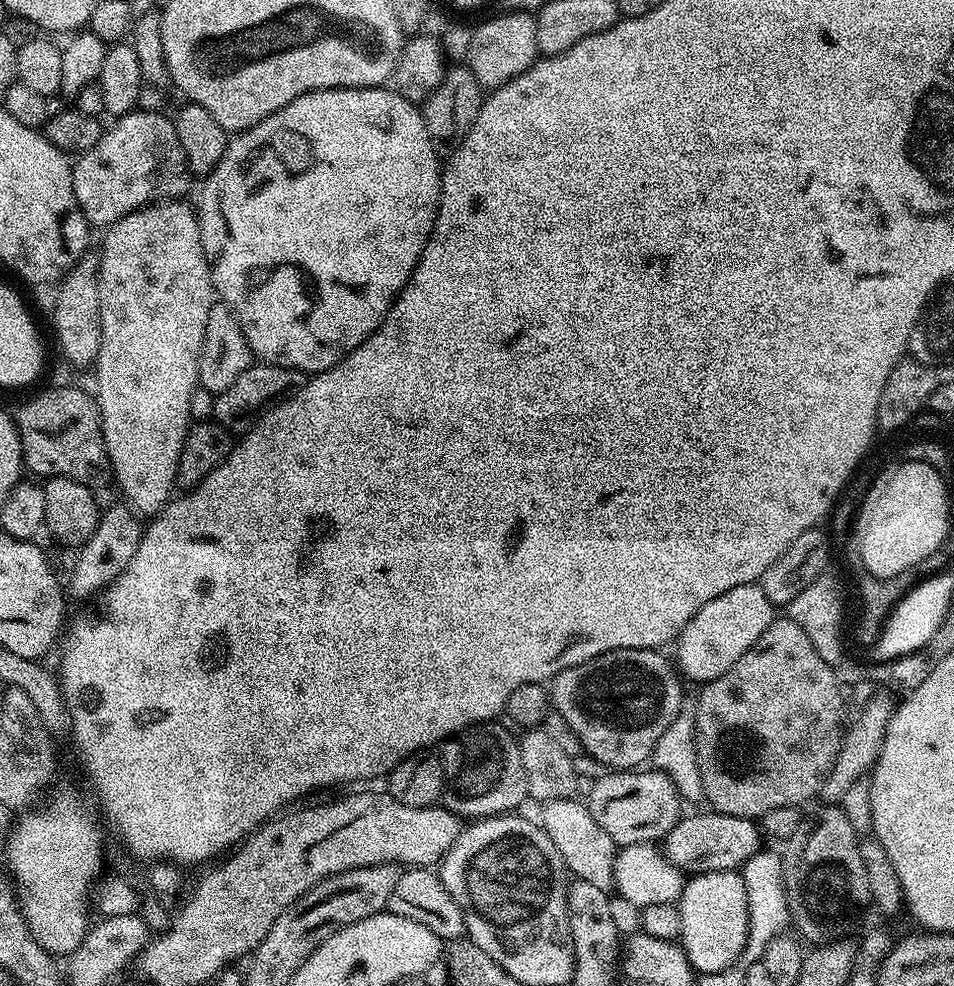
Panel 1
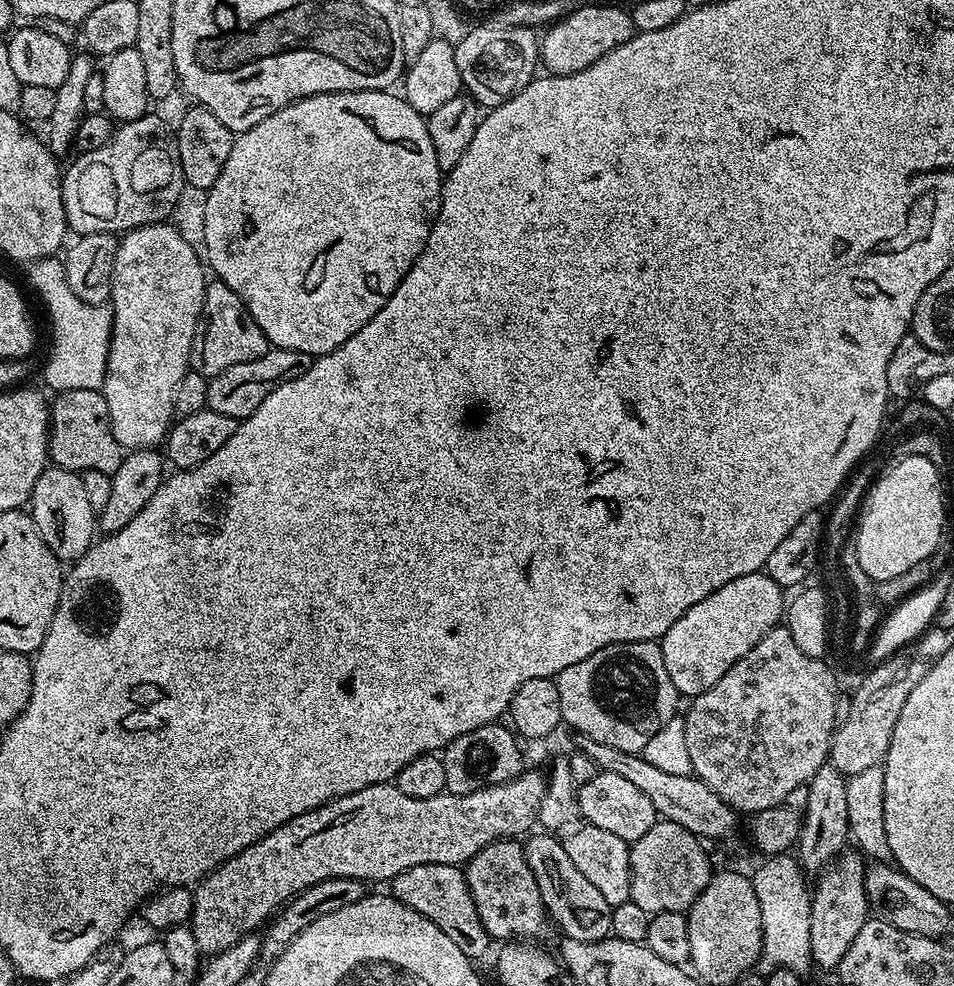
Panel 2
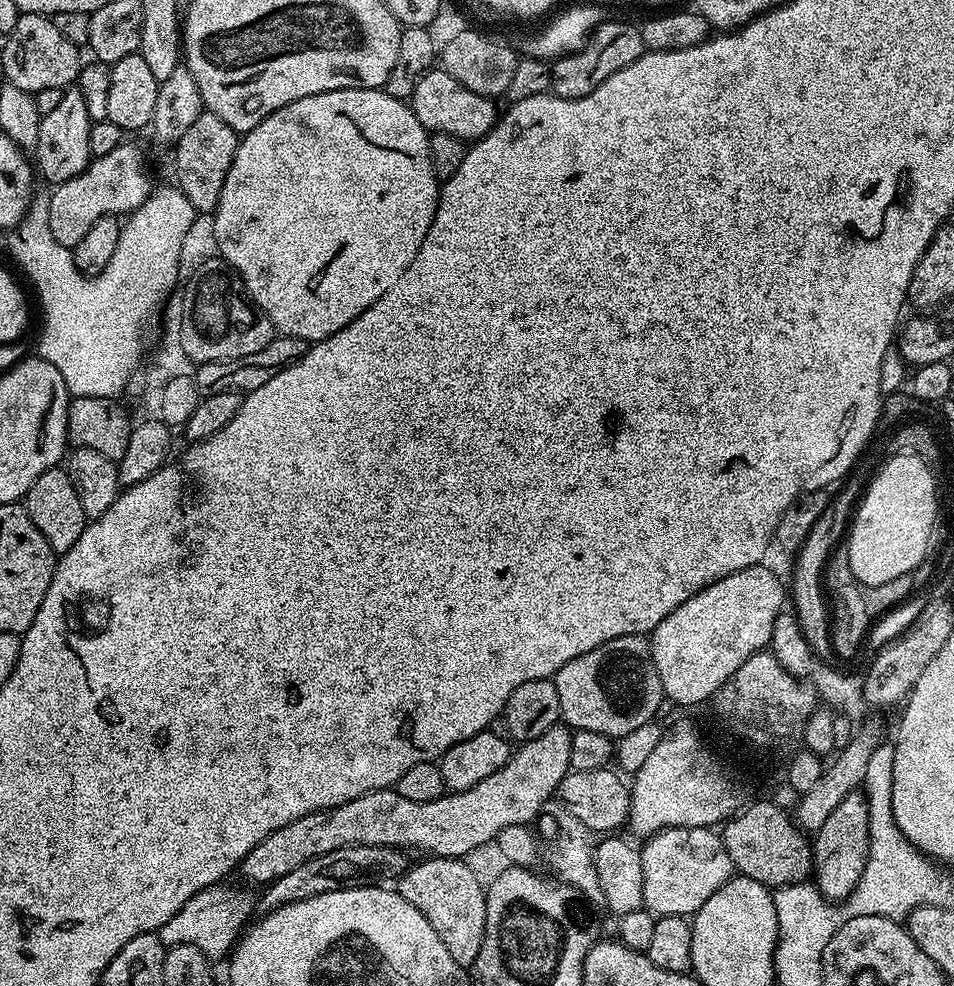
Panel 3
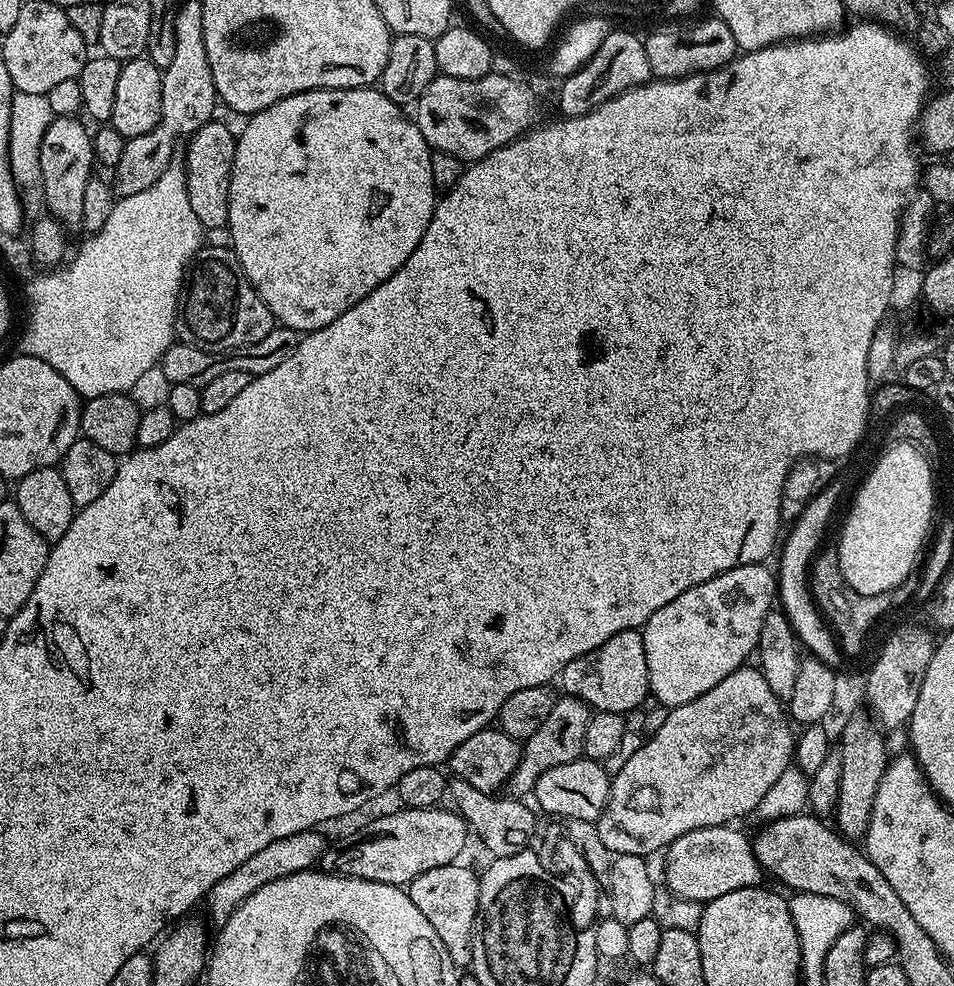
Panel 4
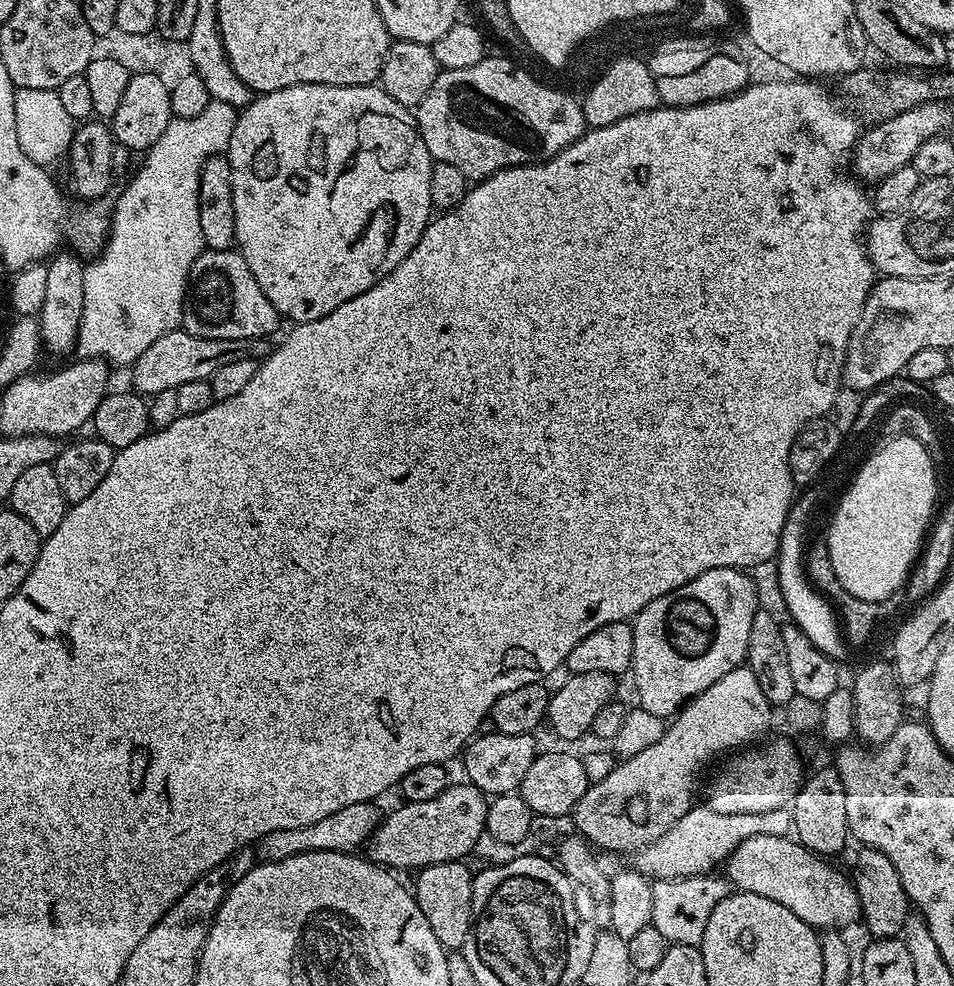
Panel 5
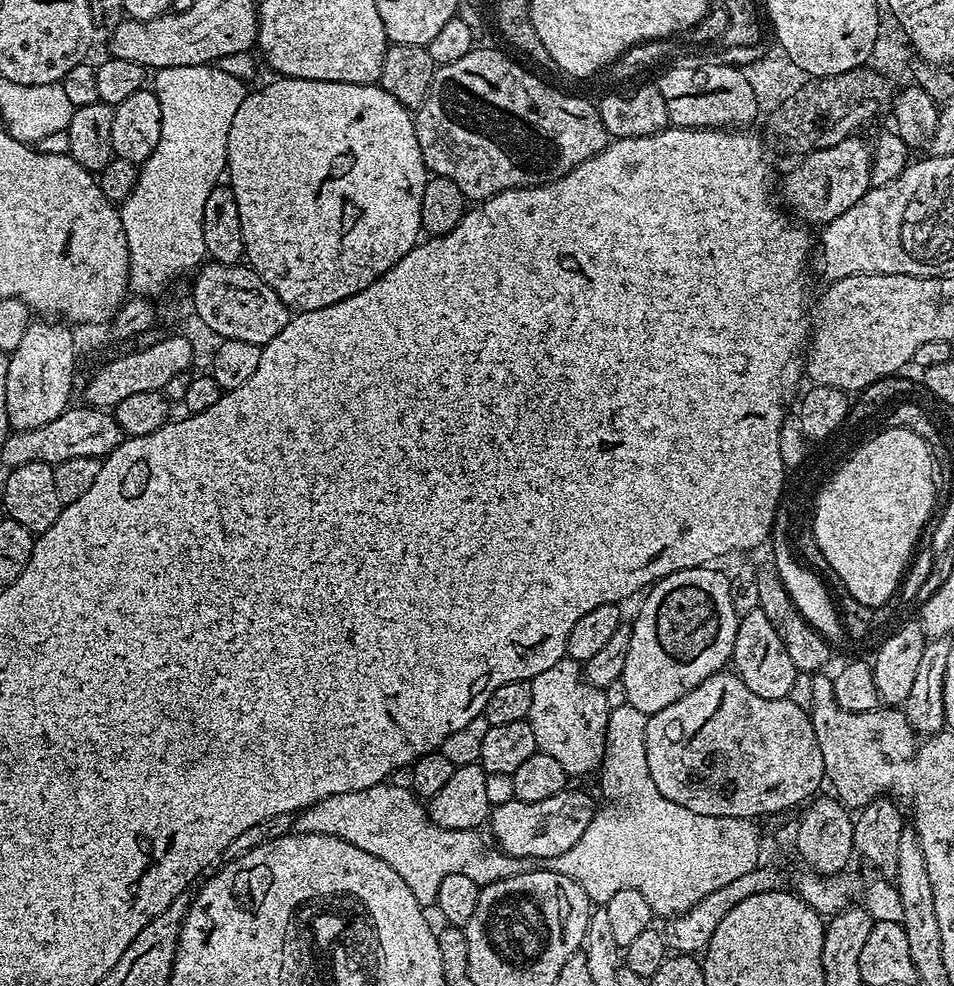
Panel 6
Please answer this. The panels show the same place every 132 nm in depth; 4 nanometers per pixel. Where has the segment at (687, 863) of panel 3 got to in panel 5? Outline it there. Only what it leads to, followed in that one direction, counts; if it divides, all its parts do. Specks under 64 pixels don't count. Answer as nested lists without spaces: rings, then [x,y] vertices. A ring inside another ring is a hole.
[[[758,834],[754,838],[746,838],[726,861],[726,877],[733,889],[750,894],[762,894],[762,898],[770,898],[770,902],[779,902],[786,910],[794,910],[802,922],[817,930],[844,930],[847,924],[861,919],[860,898],[856,886],[848,876],[844,877],[838,869],[823,855],[816,855],[806,849],[791,835],[775,836],[774,834]]]

